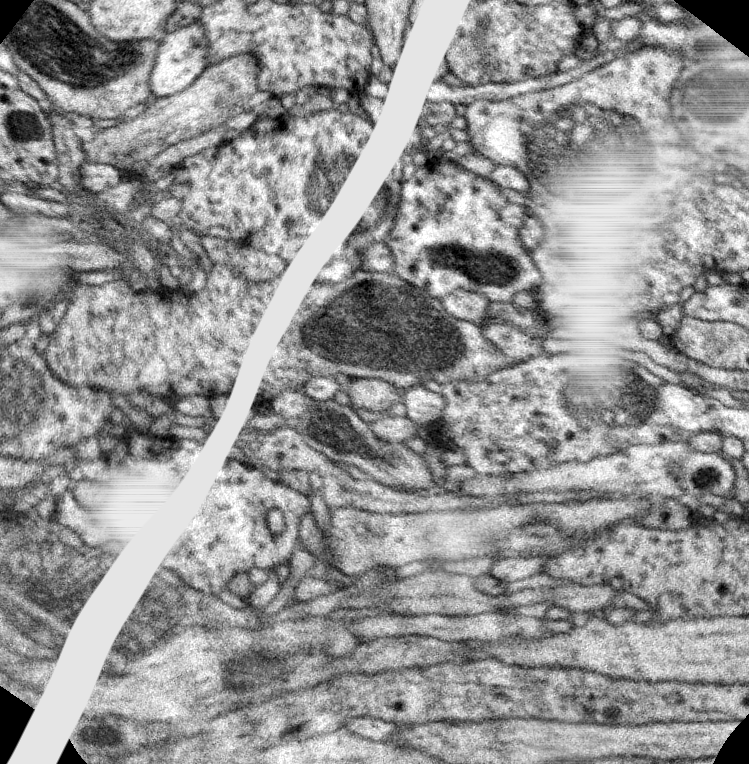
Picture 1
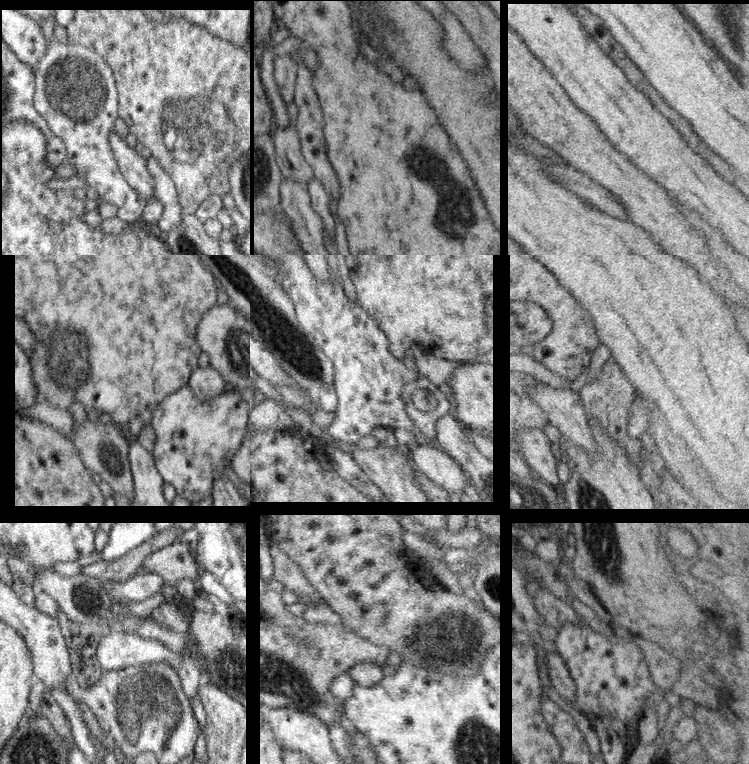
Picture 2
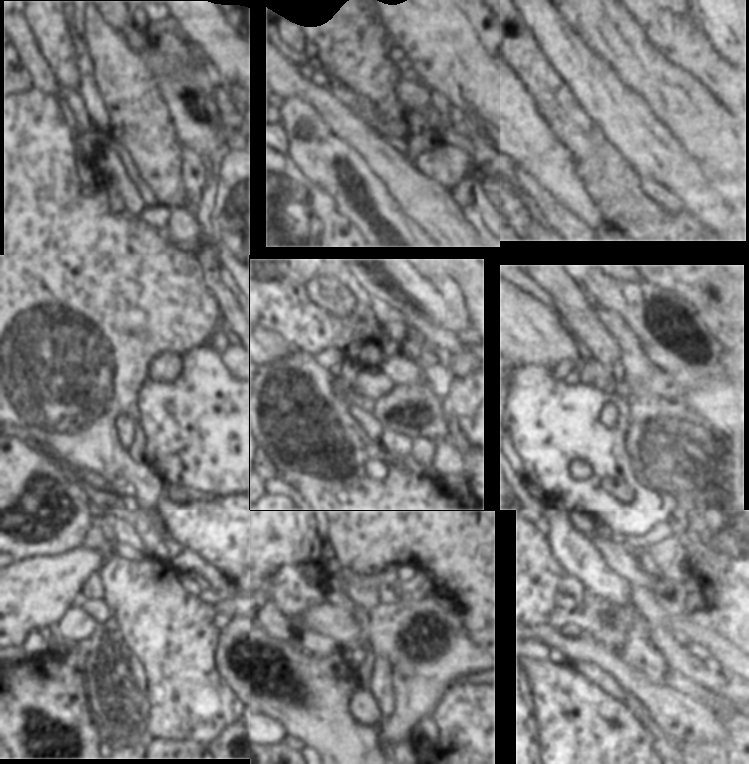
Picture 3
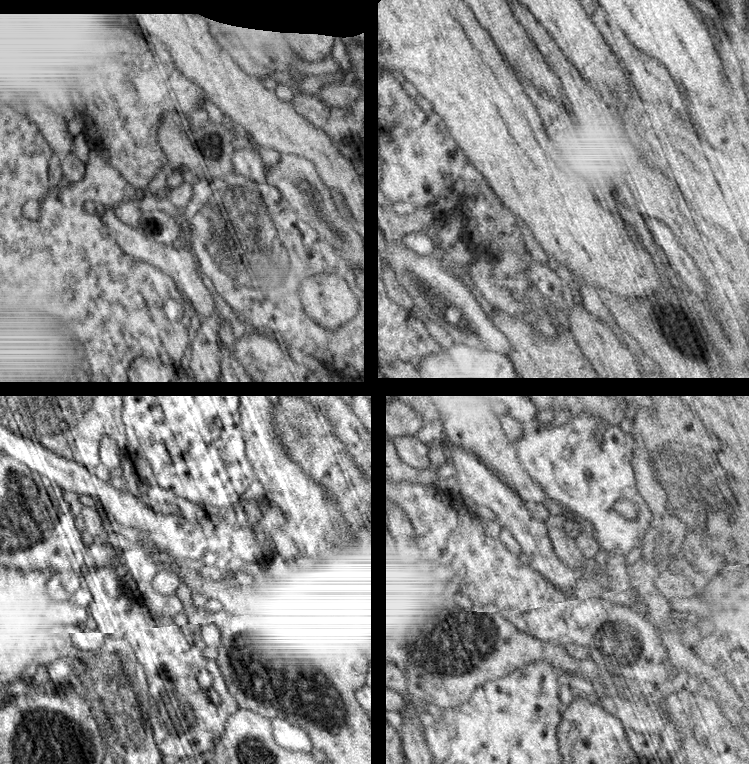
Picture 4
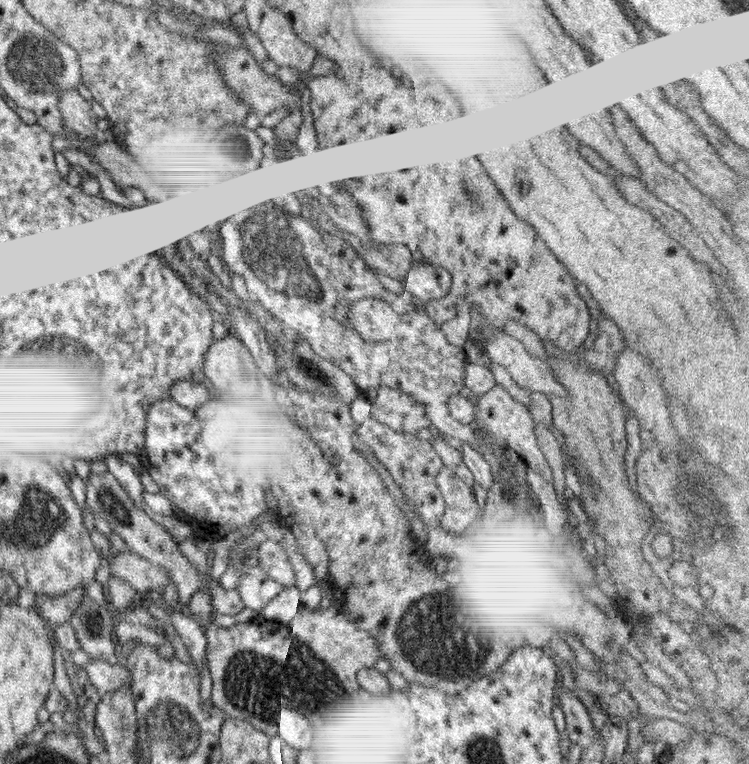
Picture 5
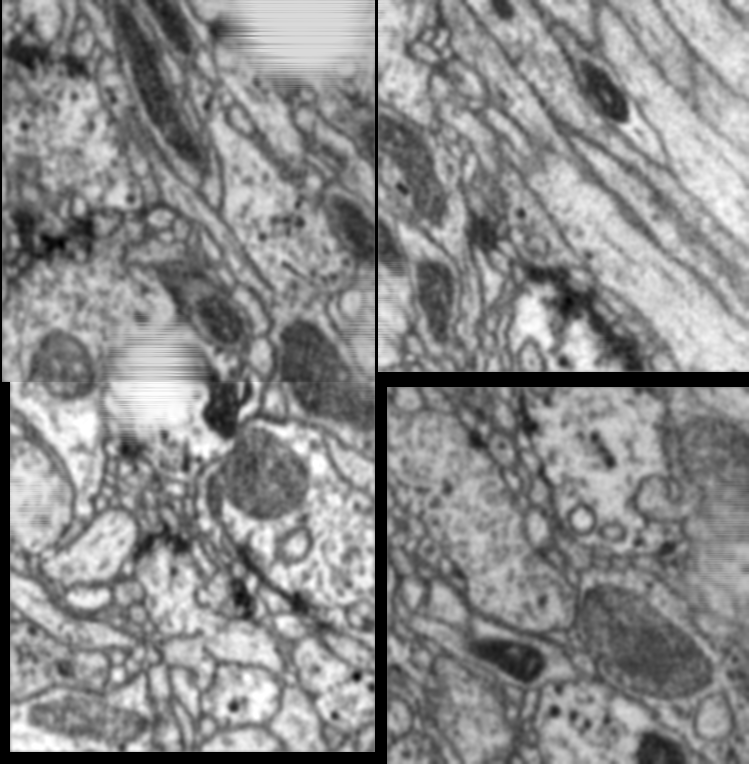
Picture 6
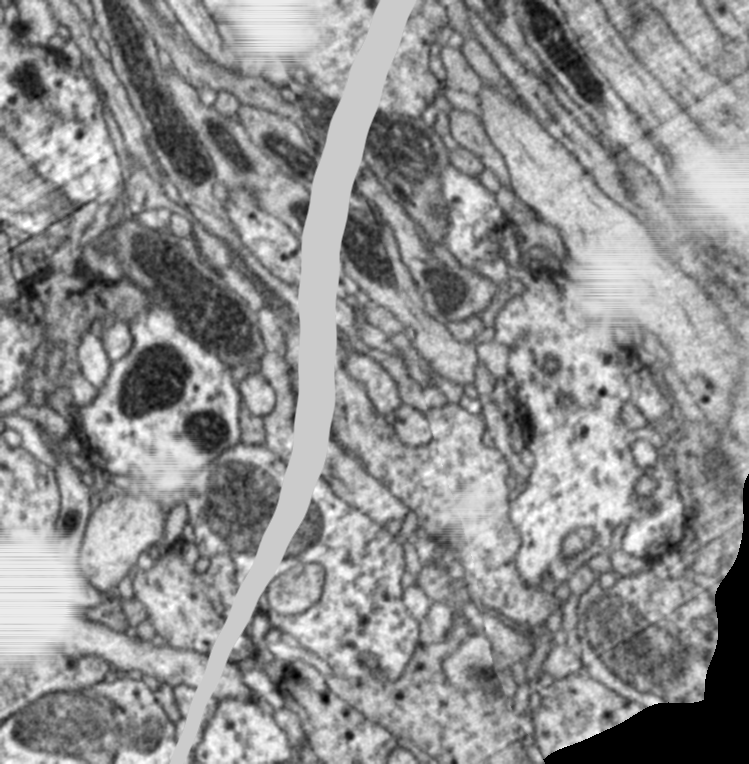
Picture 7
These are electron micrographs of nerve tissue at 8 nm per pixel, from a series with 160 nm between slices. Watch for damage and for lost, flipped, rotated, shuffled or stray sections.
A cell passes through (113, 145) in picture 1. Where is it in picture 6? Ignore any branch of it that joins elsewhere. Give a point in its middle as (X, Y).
(237, 641)

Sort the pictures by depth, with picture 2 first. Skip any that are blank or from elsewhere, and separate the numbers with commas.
2, 5, 4, 3, 1, 6, 7

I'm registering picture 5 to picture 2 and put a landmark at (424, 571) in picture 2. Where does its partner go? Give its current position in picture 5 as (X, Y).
(426, 565)

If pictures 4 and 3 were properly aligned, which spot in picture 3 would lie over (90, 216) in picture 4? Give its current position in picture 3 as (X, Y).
(118, 214)

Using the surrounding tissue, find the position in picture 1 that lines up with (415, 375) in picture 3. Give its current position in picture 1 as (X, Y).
(355, 443)

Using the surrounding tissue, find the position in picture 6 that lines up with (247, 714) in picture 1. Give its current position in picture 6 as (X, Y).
(722, 281)

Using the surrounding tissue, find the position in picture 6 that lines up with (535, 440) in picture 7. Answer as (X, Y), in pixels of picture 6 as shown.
(539, 440)

